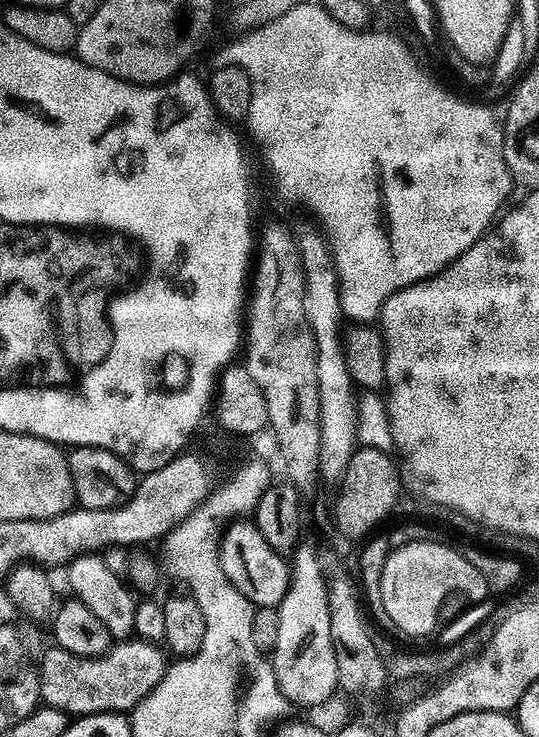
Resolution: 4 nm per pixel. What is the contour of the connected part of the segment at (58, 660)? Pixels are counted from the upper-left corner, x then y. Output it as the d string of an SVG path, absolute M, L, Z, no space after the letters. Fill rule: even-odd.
M120 638L113 643L111 648L107 648L100 656L79 656L78 654L70 654L70 650L49 647L44 653L44 660L40 663L40 695L43 703L48 706L55 706L68 713L69 717L79 718L81 716L97 716L99 712L110 712L113 714L128 714L136 707L138 702L142 702L150 694L150 690L154 690L158 686L158 682L162 682L166 671L166 659L164 660L165 649L159 643L151 640L141 640L139 638Z

